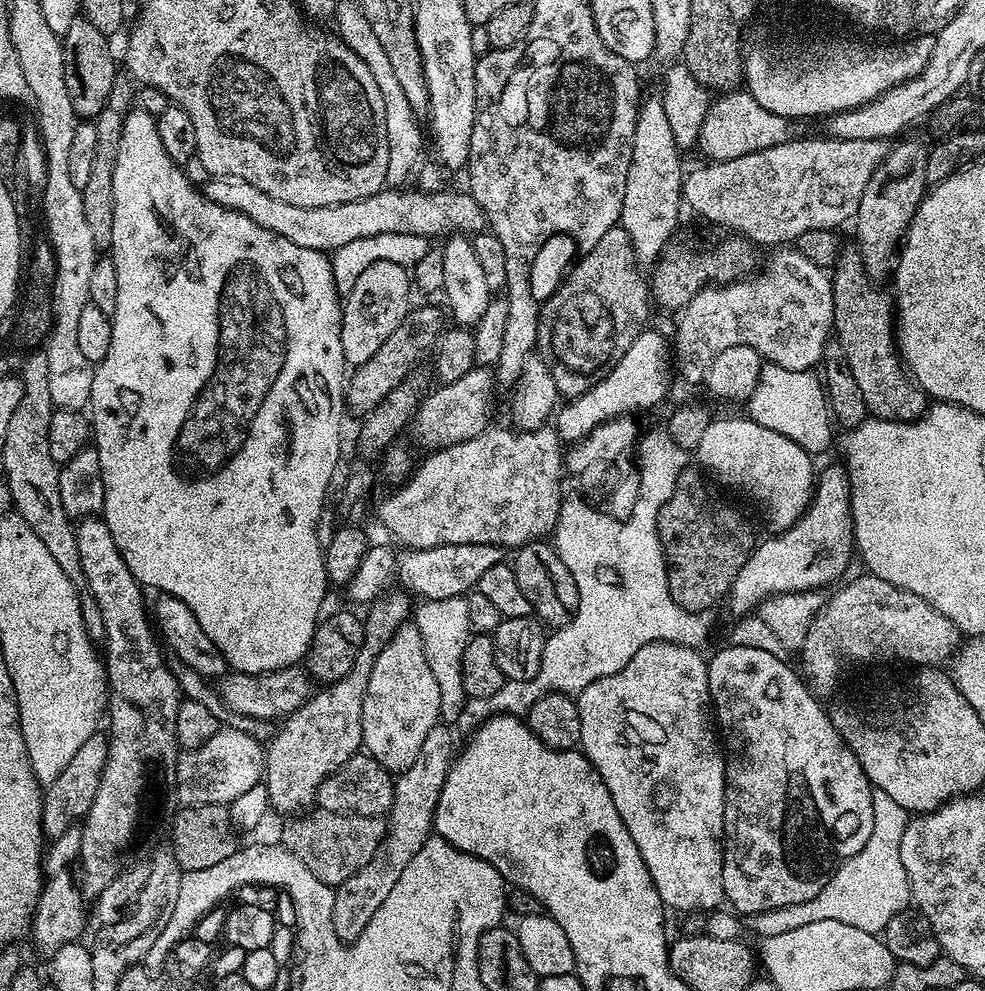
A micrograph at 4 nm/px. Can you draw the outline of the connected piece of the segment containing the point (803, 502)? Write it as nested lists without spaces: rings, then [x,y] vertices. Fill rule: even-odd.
[[[749,418],[743,420],[713,419],[698,442],[694,460],[701,464],[720,484],[745,496],[768,515],[773,533],[785,532],[812,502],[814,491],[813,457],[790,438],[784,437]]]

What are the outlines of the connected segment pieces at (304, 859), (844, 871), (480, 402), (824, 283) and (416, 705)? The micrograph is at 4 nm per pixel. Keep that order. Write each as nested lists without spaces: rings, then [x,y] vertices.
[[[314,808],[293,817],[282,830],[281,845],[311,872],[313,879],[330,885],[340,885],[370,862],[387,832],[387,819],[349,812],[326,811]]]
[[[873,791],[872,801],[874,830],[870,830],[866,846],[845,860],[828,879],[826,886],[814,894],[814,898],[794,906],[755,913],[752,920],[759,937],[798,930],[798,926],[806,926],[810,922],[846,922],[846,926],[858,926],[858,930],[880,934],[894,914],[909,907],[908,875],[906,866],[902,866],[902,834],[906,834],[910,814],[885,792]]]
[[[488,366],[472,367],[458,382],[440,384],[433,387],[420,401],[415,415],[410,421],[410,431],[416,435],[424,450],[449,448],[463,440],[474,438],[479,432],[489,427],[492,416],[492,384],[494,372]]]
[[[780,246],[768,256],[768,261],[755,274],[749,274],[739,280],[734,280],[719,286],[709,286],[703,288],[698,294],[694,294],[694,298],[690,298],[690,302],[679,309],[678,316],[680,321],[676,324],[676,338],[674,337],[674,368],[684,380],[689,380],[697,386],[703,385],[706,370],[710,370],[710,362],[714,362],[714,358],[718,358],[718,354],[722,354],[722,350],[726,350],[730,346],[750,346],[754,350],[758,350],[758,354],[769,364],[777,364],[785,367],[786,370],[806,371],[817,367],[824,359],[824,347],[830,343],[830,337],[833,335],[834,329],[834,290],[832,289],[831,275],[825,269],[814,266],[814,262],[810,262],[810,258],[806,258],[806,254],[802,254],[795,246]]]
[[[409,622],[401,626],[394,634],[391,642],[384,647],[382,654],[378,654],[378,658],[374,662],[374,670],[370,670],[370,682],[366,685],[366,702],[362,702],[362,738],[364,739],[362,748],[369,756],[373,756],[380,765],[393,774],[405,772],[410,766],[414,766],[414,758],[418,758],[418,750],[422,750],[422,741],[426,739],[426,734],[430,734],[430,730],[441,719],[440,716],[440,684],[438,674],[432,669],[432,661],[429,653],[424,650],[422,642],[422,634],[418,634],[415,623]]]

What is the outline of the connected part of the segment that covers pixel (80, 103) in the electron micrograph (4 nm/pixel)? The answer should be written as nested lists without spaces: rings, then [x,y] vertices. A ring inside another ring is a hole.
[[[78,15],[70,22],[70,30],[62,38],[64,65],[66,66],[66,90],[70,90],[72,105],[77,117],[95,118],[106,106],[110,90],[118,83],[116,60],[112,57],[109,37],[101,34],[84,15]]]

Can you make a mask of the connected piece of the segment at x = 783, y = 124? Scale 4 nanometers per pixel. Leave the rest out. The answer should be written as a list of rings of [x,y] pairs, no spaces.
[[[733,90],[717,97],[709,105],[706,118],[699,128],[697,147],[711,161],[729,161],[788,141],[792,134],[789,124],[787,117],[766,110],[746,90]]]

